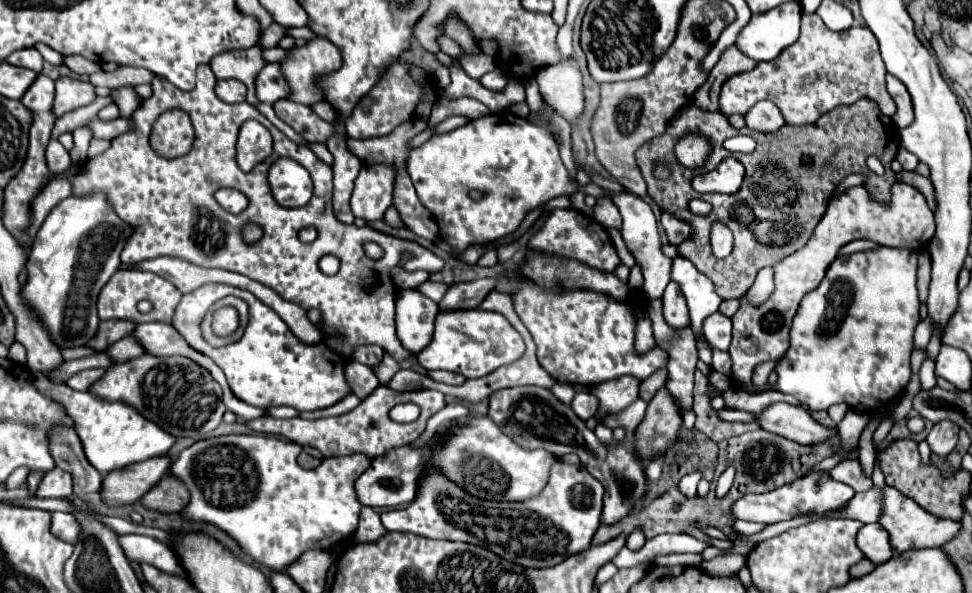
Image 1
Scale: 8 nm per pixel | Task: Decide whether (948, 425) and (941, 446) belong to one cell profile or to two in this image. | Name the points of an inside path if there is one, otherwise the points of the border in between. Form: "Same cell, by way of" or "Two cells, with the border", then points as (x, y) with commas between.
Same cell, by way of (940, 435)

